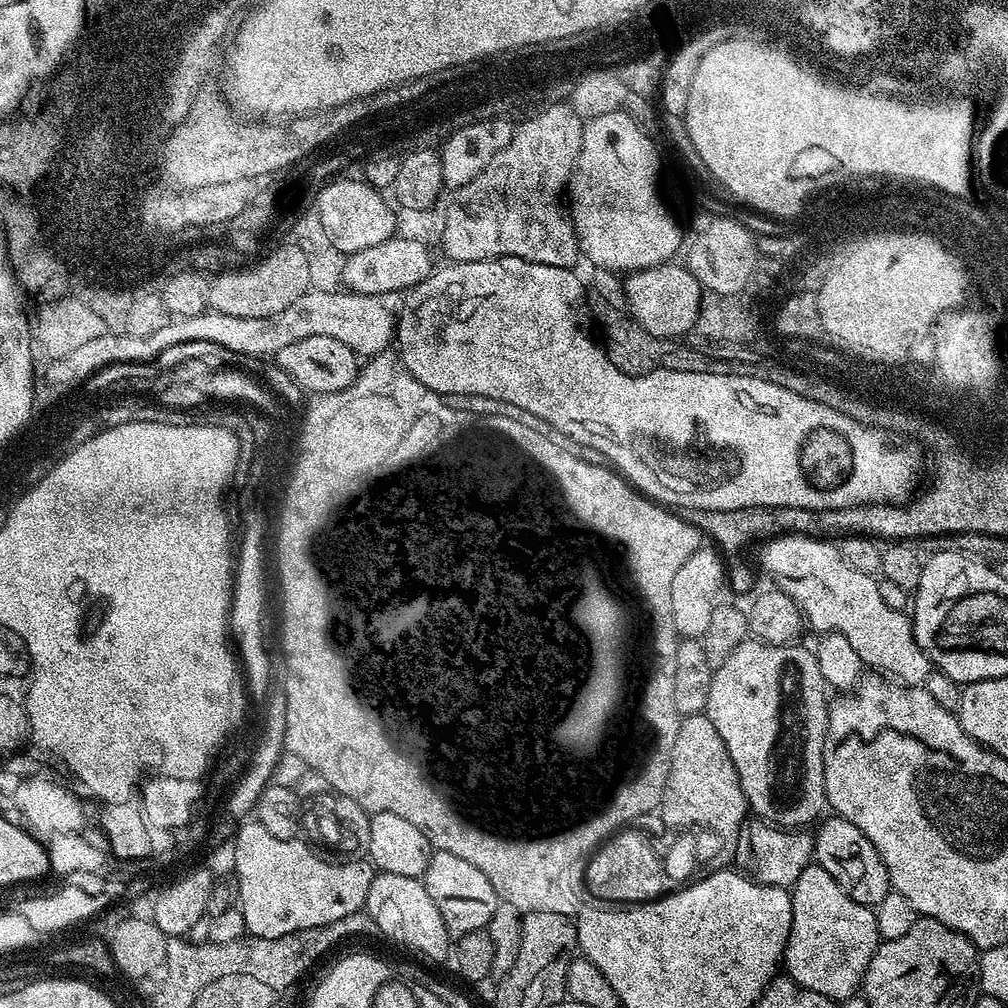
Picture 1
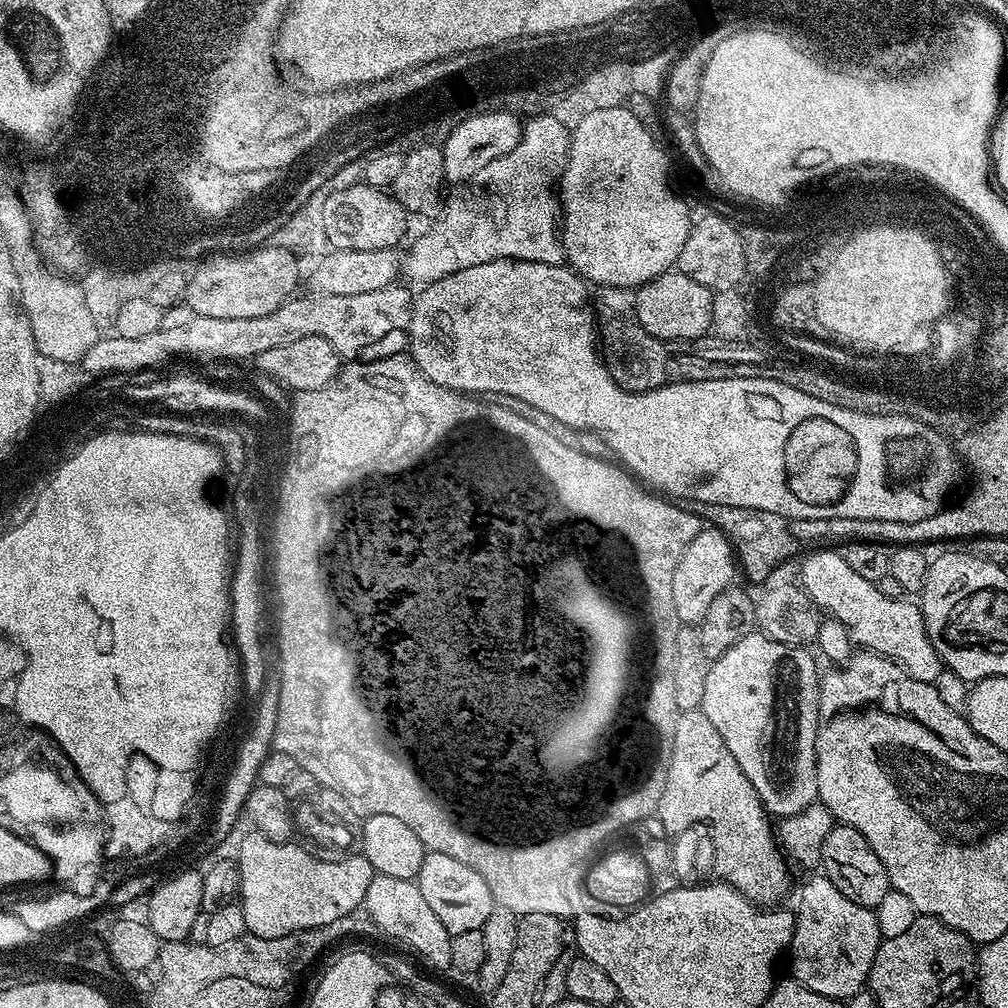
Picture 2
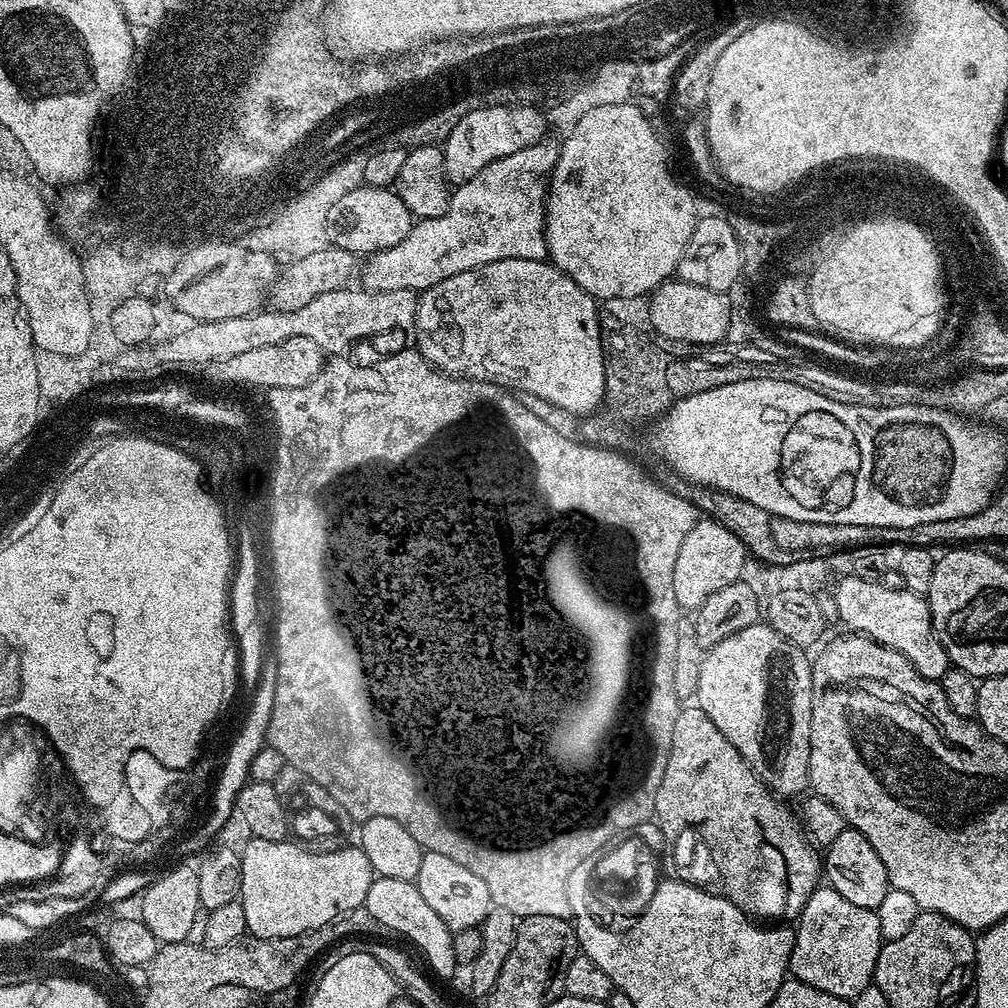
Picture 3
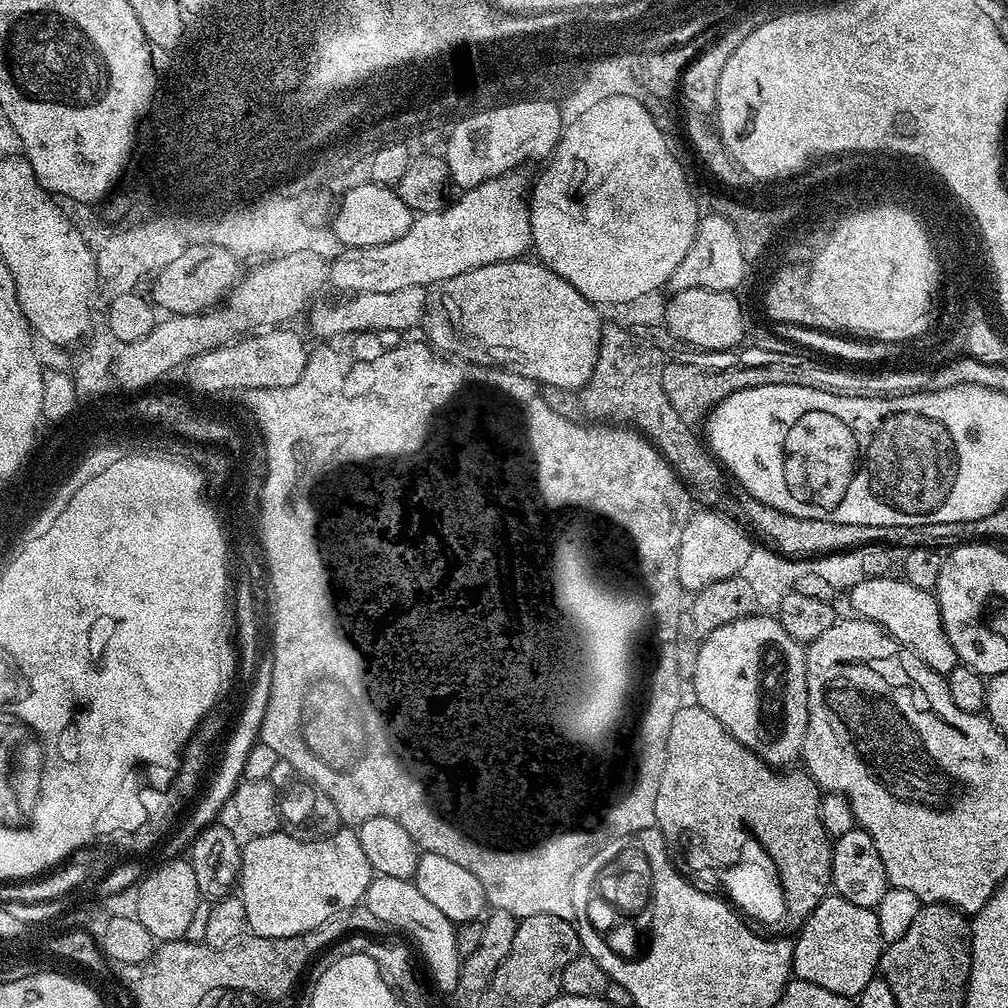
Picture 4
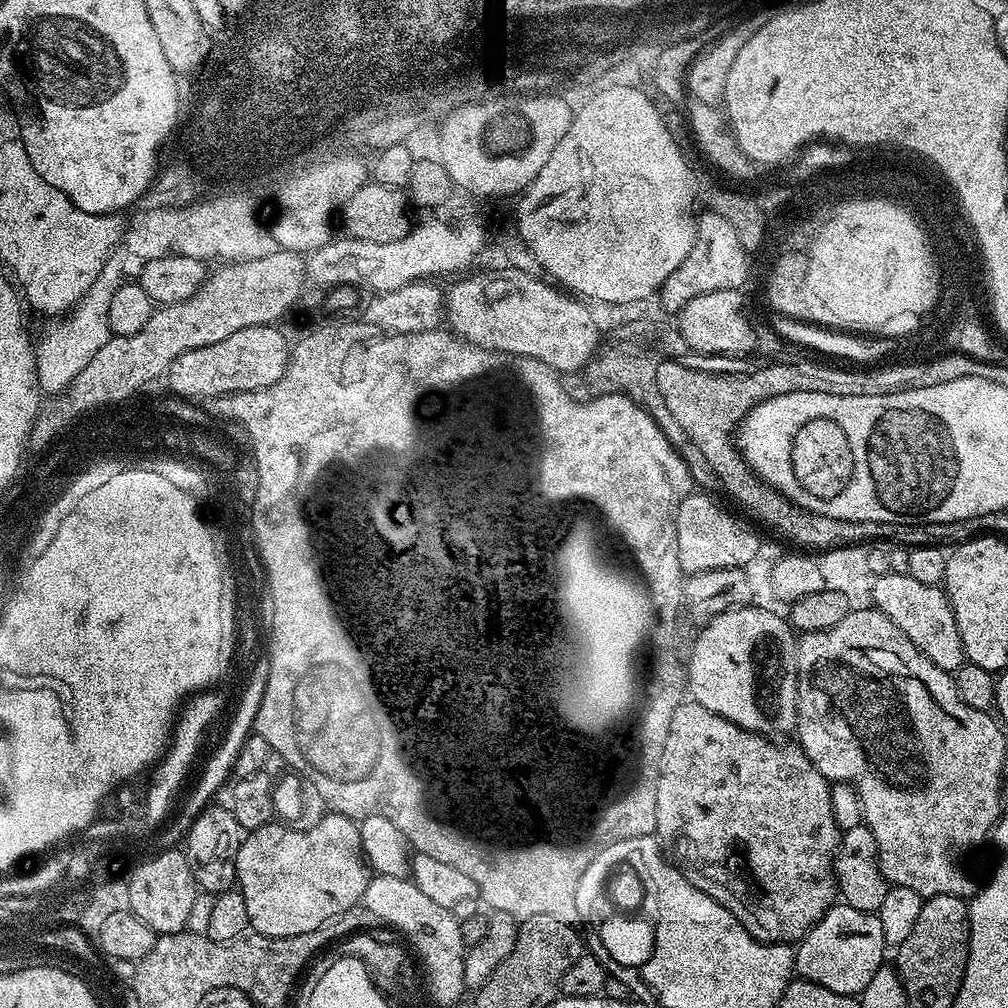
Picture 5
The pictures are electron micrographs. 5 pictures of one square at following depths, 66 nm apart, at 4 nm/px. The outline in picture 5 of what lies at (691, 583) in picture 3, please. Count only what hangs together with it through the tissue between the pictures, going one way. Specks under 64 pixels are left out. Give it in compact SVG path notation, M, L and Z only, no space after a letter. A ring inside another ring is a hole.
M689 494L680 503L676 515L678 530L678 562L685 574L722 570L723 568L744 568L760 552L759 540L740 520L735 520L728 512L716 512L716 504L708 496Z

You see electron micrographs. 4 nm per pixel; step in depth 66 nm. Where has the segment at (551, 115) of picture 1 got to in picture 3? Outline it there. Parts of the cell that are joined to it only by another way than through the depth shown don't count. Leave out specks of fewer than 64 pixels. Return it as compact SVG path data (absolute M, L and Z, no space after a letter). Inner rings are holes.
M545 138L526 146L526 150L518 150L518 154L506 154L506 158L490 162L490 166L463 181L457 187L460 189L449 195L446 214L429 220L417 219L410 234L406 234L398 246L390 246L384 252L374 252L367 257L358 272L359 283L370 292L410 290L419 294L446 278L454 278L454 274L462 274L462 270L474 270L490 262L502 262L506 258L548 260L544 202L548 199L548 180L552 177L559 153L560 144Z

